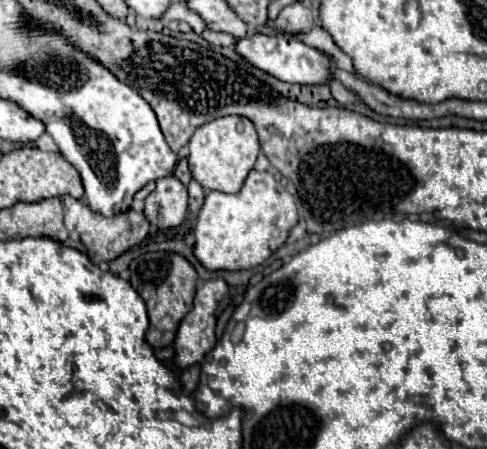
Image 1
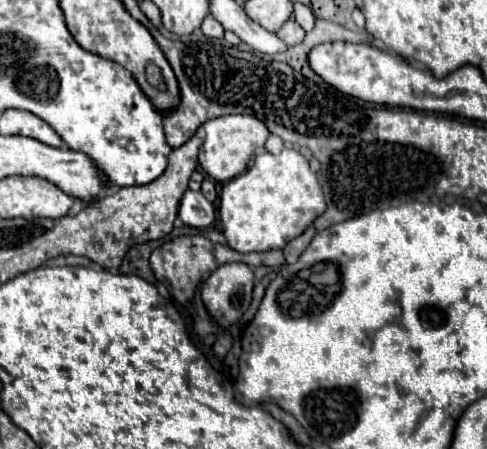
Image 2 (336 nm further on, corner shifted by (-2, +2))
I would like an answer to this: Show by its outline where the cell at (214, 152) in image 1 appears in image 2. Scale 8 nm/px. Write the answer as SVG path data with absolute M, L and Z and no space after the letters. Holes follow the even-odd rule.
M232 114L212 118L204 124L204 144L198 152L198 162L210 178L216 182L228 182L246 170L252 154L256 152L256 144L264 144L268 134L268 128L254 116Z

